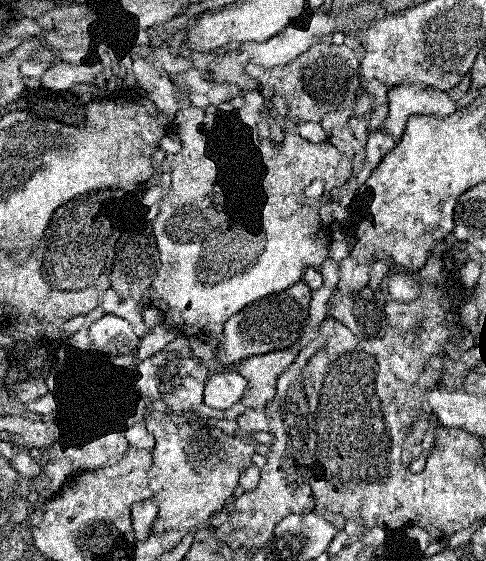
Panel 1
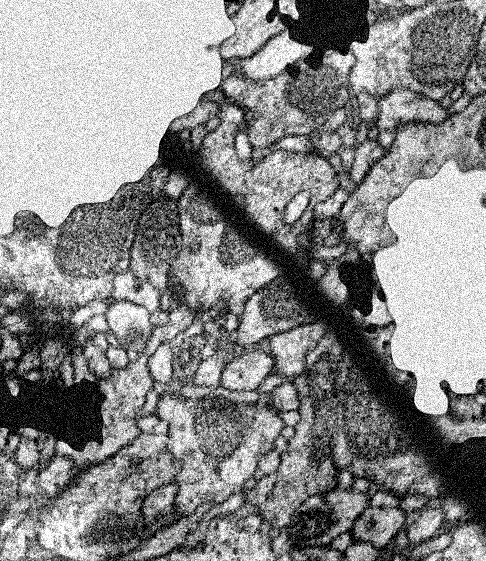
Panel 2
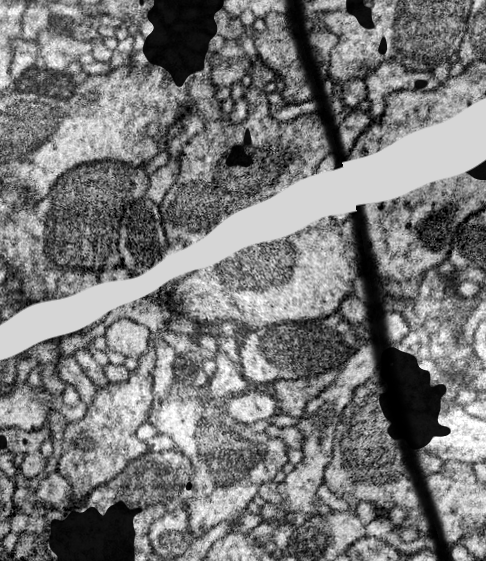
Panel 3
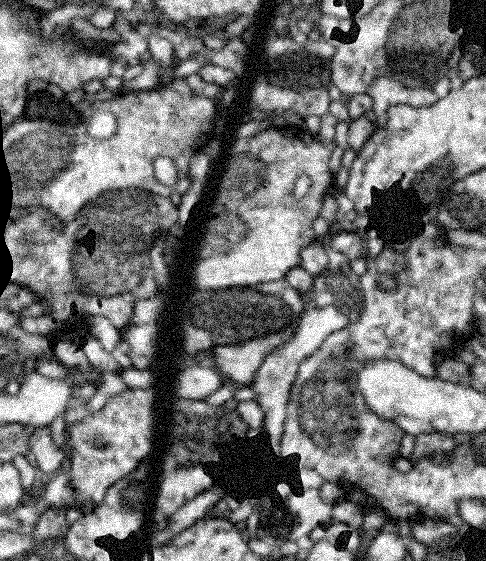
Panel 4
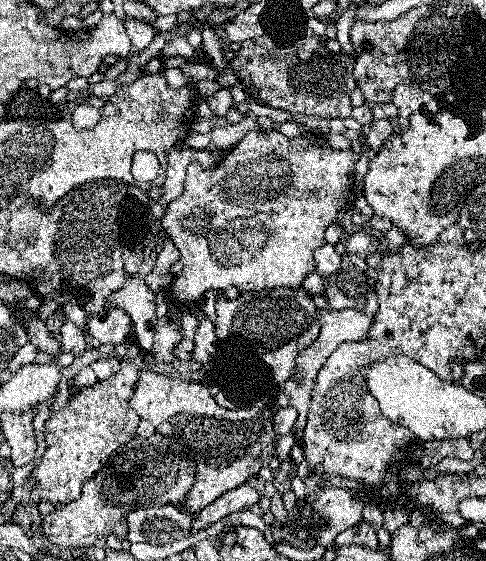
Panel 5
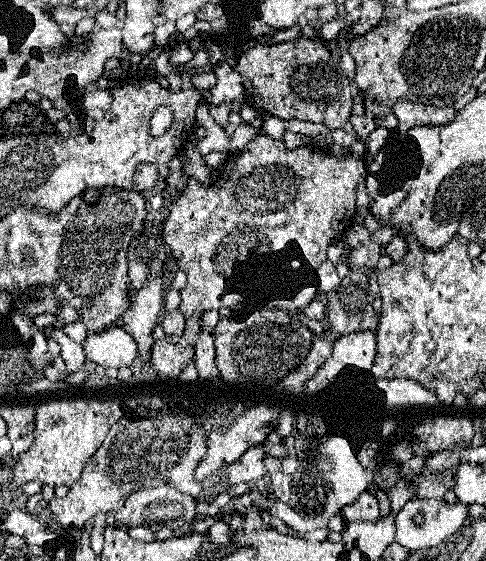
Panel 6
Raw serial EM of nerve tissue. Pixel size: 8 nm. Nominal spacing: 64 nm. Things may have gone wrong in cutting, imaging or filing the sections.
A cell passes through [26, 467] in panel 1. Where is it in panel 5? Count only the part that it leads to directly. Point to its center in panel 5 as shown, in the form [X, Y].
[19, 429]

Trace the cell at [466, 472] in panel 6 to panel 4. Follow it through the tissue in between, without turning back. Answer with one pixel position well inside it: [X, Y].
[473, 511]

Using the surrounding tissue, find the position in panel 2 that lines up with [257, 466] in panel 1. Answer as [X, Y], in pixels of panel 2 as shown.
[277, 447]

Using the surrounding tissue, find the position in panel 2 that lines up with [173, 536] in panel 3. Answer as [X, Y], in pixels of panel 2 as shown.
[165, 512]

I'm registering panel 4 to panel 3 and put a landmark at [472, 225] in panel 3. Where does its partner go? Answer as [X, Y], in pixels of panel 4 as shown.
[456, 191]

